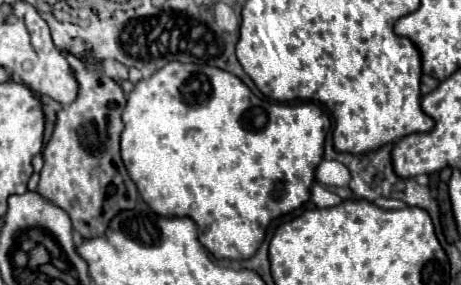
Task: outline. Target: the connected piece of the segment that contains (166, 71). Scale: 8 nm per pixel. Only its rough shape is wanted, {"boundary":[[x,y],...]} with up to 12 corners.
{"boundary":[[172,61],[122,113],[146,205],[216,257],[310,199],[330,119]]}

